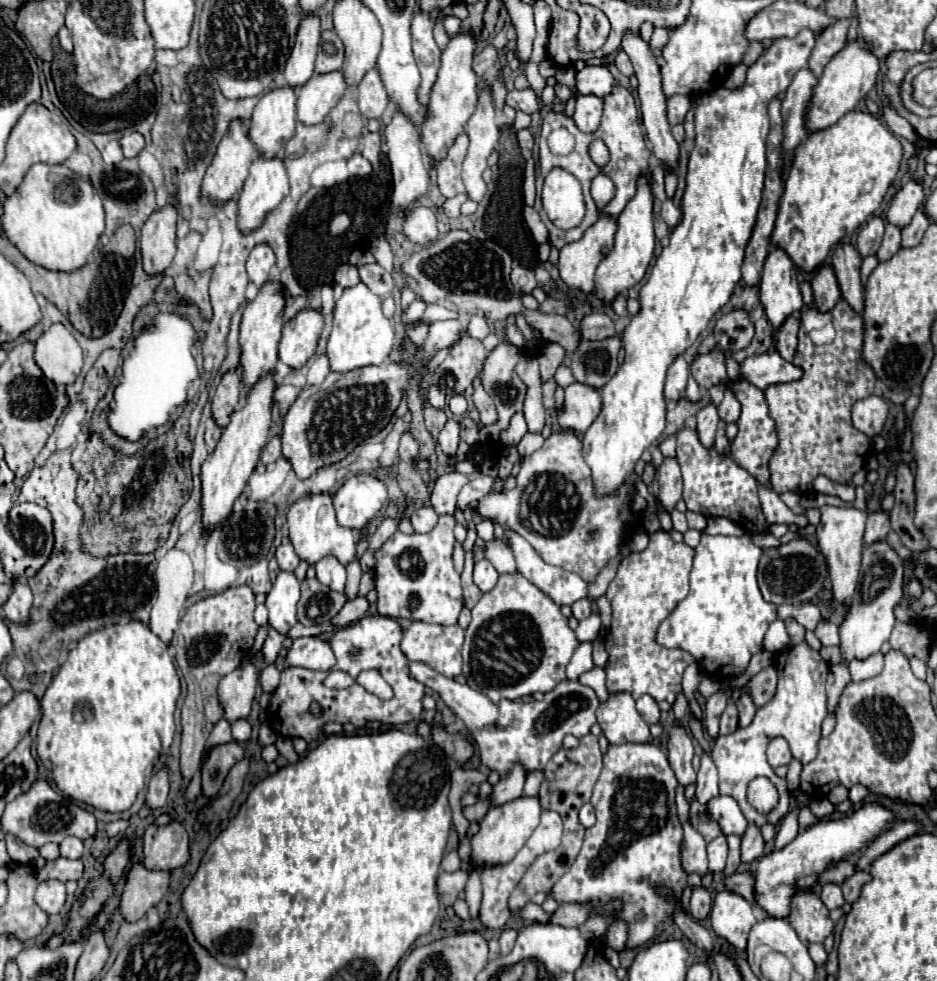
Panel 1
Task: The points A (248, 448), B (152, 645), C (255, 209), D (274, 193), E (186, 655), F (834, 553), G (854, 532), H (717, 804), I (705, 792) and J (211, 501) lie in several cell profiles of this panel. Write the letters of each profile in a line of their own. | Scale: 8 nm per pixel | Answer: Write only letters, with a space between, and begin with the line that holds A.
A J
B
C D
E
F G
H
I

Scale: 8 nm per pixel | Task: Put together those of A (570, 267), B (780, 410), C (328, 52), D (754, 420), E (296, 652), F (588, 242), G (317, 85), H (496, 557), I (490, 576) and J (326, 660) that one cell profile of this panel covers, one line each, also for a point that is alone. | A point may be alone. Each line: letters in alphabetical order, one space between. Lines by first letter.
A F
B
C
D
E J
G
H
I

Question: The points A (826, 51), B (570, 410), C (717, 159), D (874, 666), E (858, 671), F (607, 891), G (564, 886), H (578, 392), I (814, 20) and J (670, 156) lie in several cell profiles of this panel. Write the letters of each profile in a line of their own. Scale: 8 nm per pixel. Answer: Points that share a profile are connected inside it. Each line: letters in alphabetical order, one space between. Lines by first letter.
A
B H
C
D E
F G
I
J

